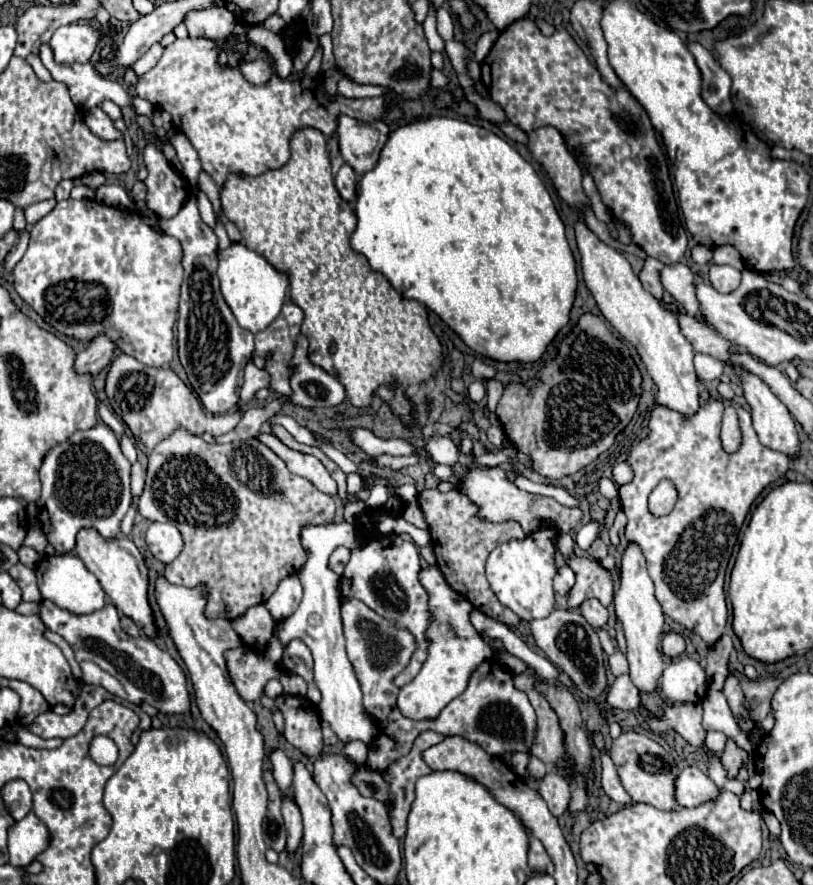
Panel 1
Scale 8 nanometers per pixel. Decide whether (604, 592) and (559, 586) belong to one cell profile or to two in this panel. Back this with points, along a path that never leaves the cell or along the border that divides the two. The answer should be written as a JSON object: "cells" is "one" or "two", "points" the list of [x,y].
{"cells":"two","points":[[566,565],[575,574],[575,584],[566,596]]}

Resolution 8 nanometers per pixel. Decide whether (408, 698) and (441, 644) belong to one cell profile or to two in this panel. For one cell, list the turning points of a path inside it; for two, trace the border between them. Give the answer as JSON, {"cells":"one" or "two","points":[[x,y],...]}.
{"cells":"one","points":[[411,698],[437,653]]}

